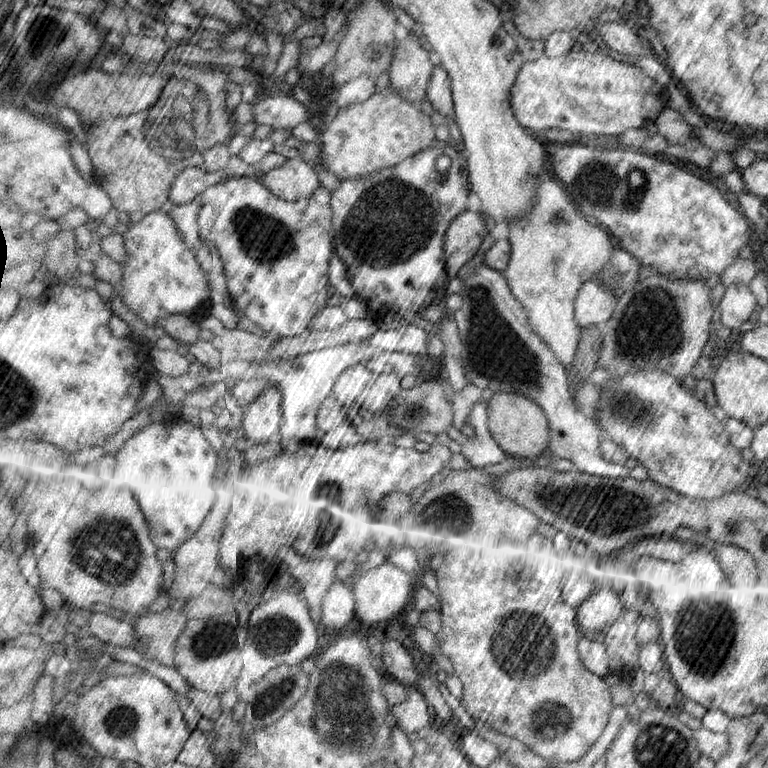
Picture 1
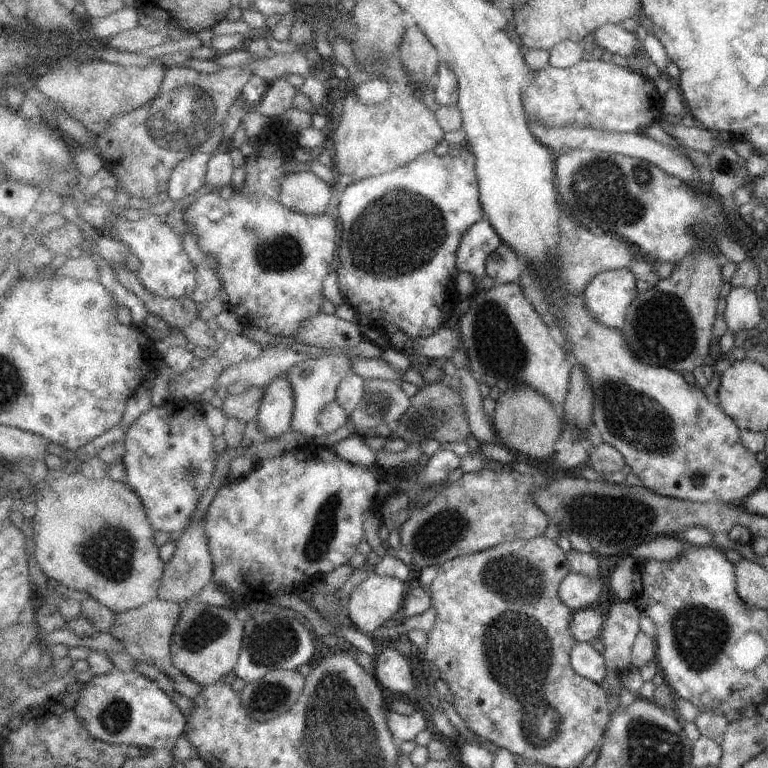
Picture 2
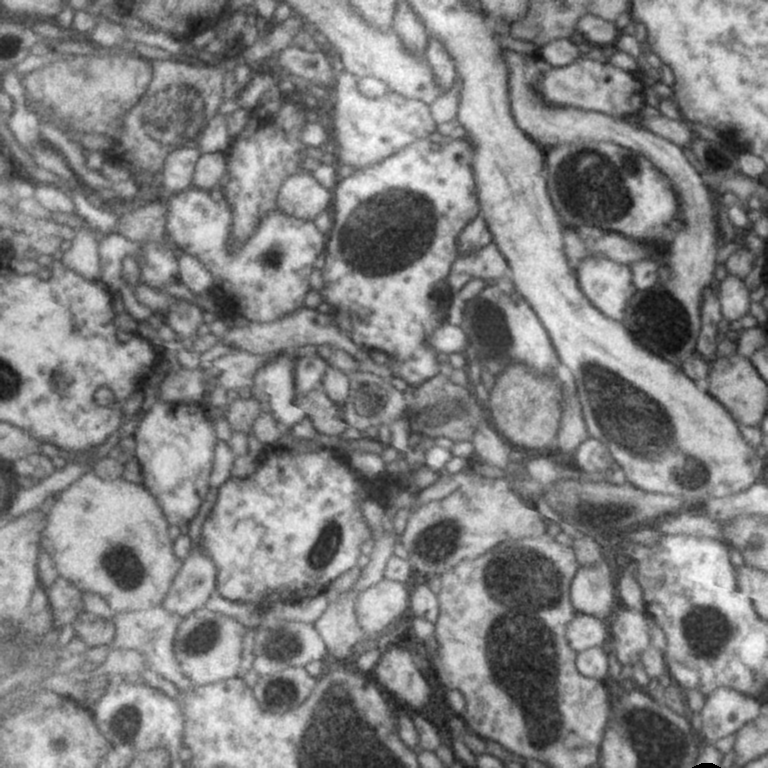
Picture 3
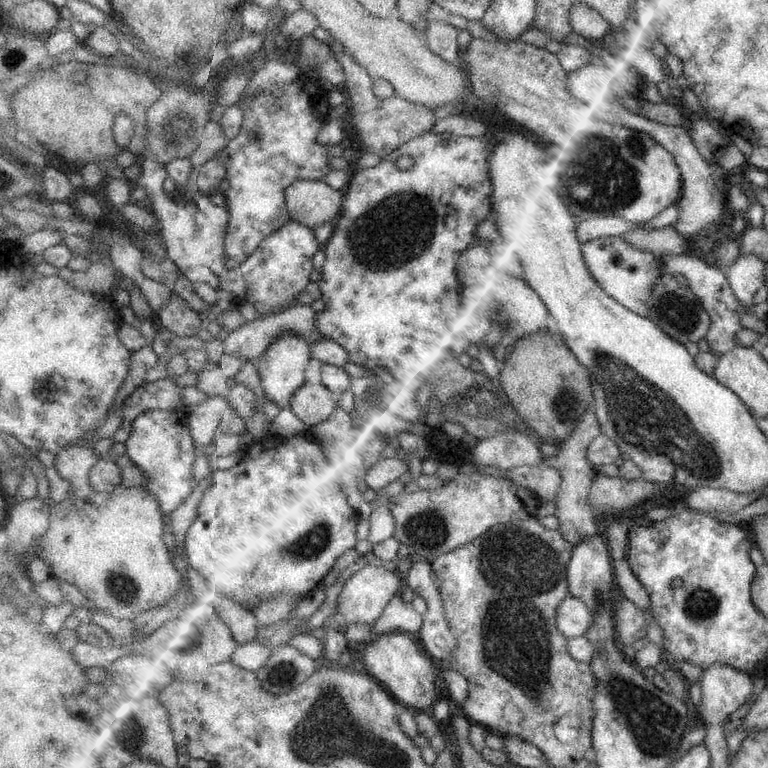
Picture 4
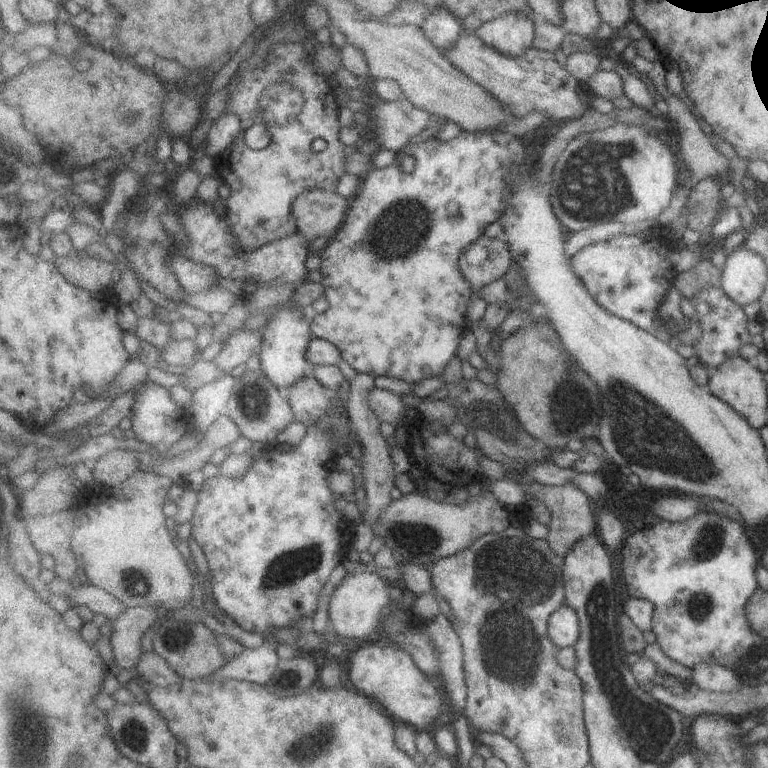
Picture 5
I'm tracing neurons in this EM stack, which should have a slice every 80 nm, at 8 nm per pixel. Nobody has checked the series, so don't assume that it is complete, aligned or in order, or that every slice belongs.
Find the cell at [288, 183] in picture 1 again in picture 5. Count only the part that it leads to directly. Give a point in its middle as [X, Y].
[319, 213]

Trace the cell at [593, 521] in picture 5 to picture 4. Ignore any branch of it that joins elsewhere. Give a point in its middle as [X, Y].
[578, 521]

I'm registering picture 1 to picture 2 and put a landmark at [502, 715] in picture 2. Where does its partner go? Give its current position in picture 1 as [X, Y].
[506, 708]

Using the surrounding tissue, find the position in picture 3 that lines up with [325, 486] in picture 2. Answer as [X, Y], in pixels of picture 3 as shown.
[332, 489]

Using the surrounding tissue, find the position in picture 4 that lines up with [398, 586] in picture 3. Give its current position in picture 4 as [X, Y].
[394, 572]

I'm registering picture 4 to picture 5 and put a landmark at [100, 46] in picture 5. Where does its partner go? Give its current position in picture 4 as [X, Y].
[97, 57]

